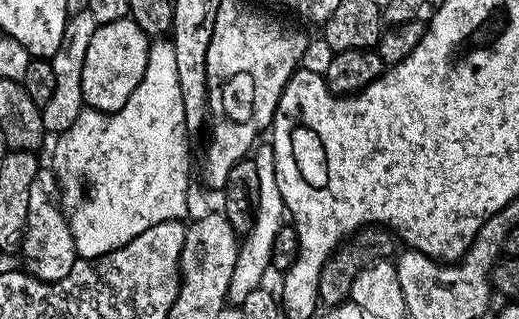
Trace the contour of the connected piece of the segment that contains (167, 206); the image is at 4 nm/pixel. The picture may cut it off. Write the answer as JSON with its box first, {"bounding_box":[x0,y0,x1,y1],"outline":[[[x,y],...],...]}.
{"bounding_box":[52,38,190,260],"outline":[[[158,38],[150,45],[148,66],[144,70],[144,78],[140,78],[140,86],[136,86],[136,90],[132,90],[128,102],[124,102],[124,106],[120,110],[108,113],[98,112],[95,108],[83,107],[81,114],[76,118],[76,122],[72,122],[72,126],[68,126],[68,130],[55,139],[58,141],[54,144],[52,167],[54,175],[58,177],[59,189],[66,191],[67,188],[68,191],[74,192],[82,179],[86,179],[90,183],[90,189],[86,192],[86,200],[80,201],[74,209],[69,209],[68,212],[70,230],[74,239],[74,251],[81,259],[95,260],[97,256],[103,256],[117,248],[123,248],[128,242],[132,242],[132,238],[136,238],[136,234],[144,234],[144,230],[148,230],[160,222],[182,220],[185,217],[186,195],[190,192],[190,148],[186,145],[186,139],[188,139],[188,133],[184,118],[184,98],[180,94],[180,78],[176,78],[176,54],[169,39]]]}

